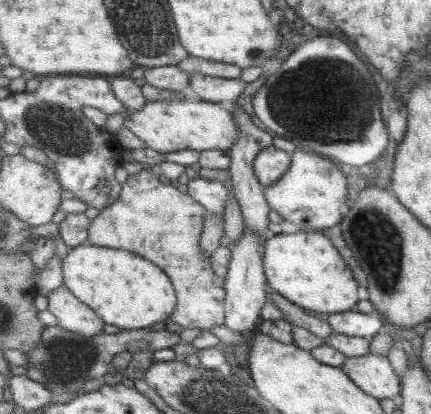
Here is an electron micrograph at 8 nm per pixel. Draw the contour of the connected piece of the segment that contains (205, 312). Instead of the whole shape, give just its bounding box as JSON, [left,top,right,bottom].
[88,169,227,330]

